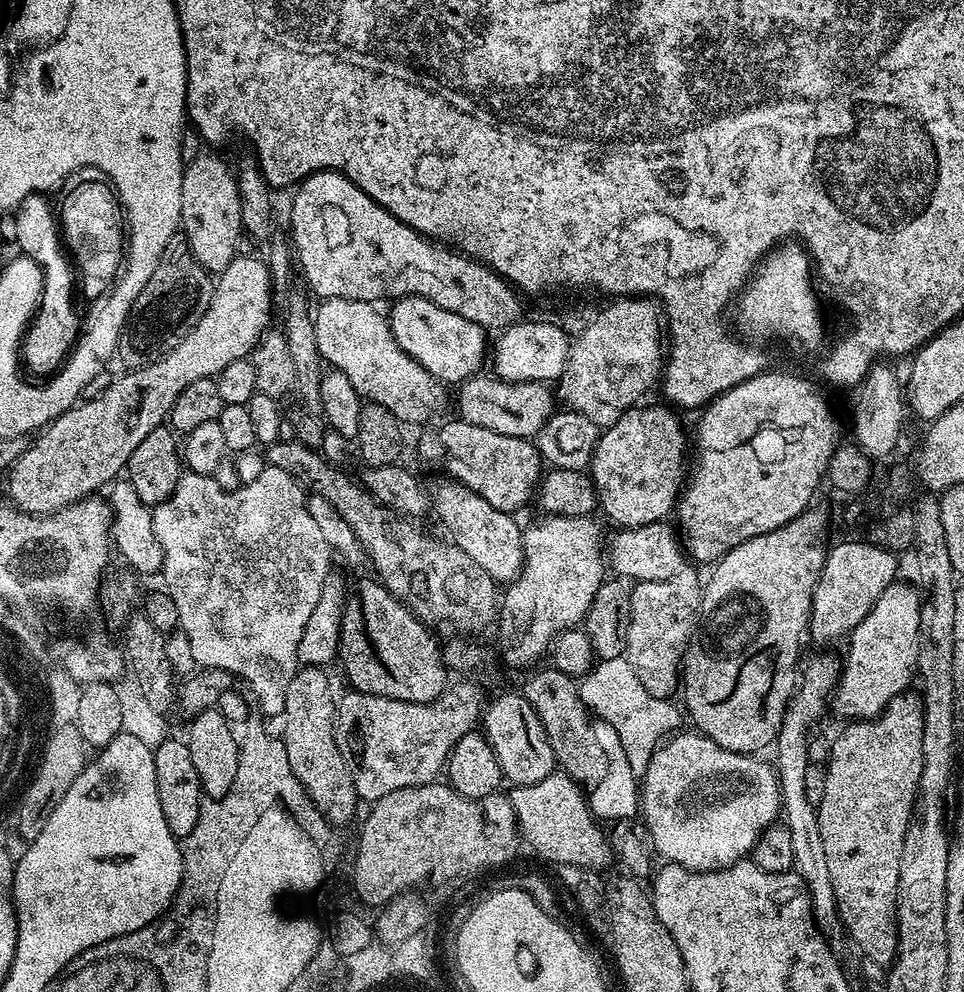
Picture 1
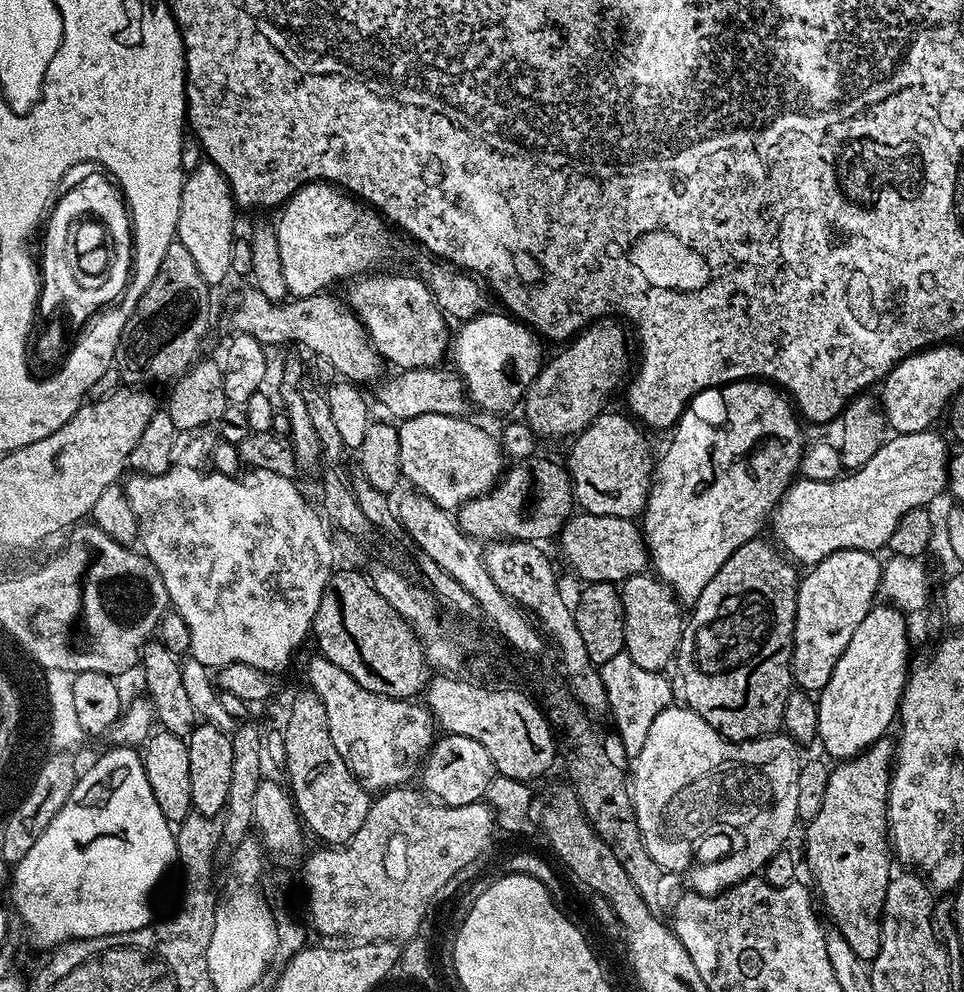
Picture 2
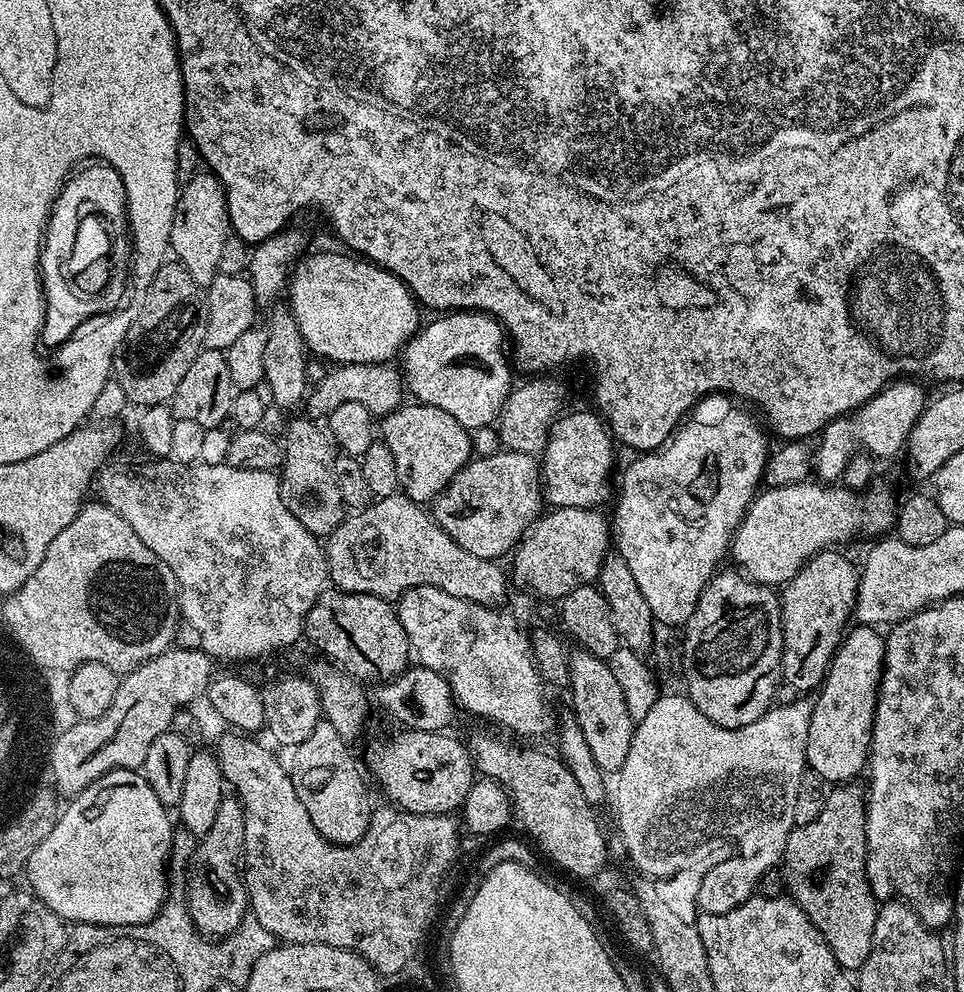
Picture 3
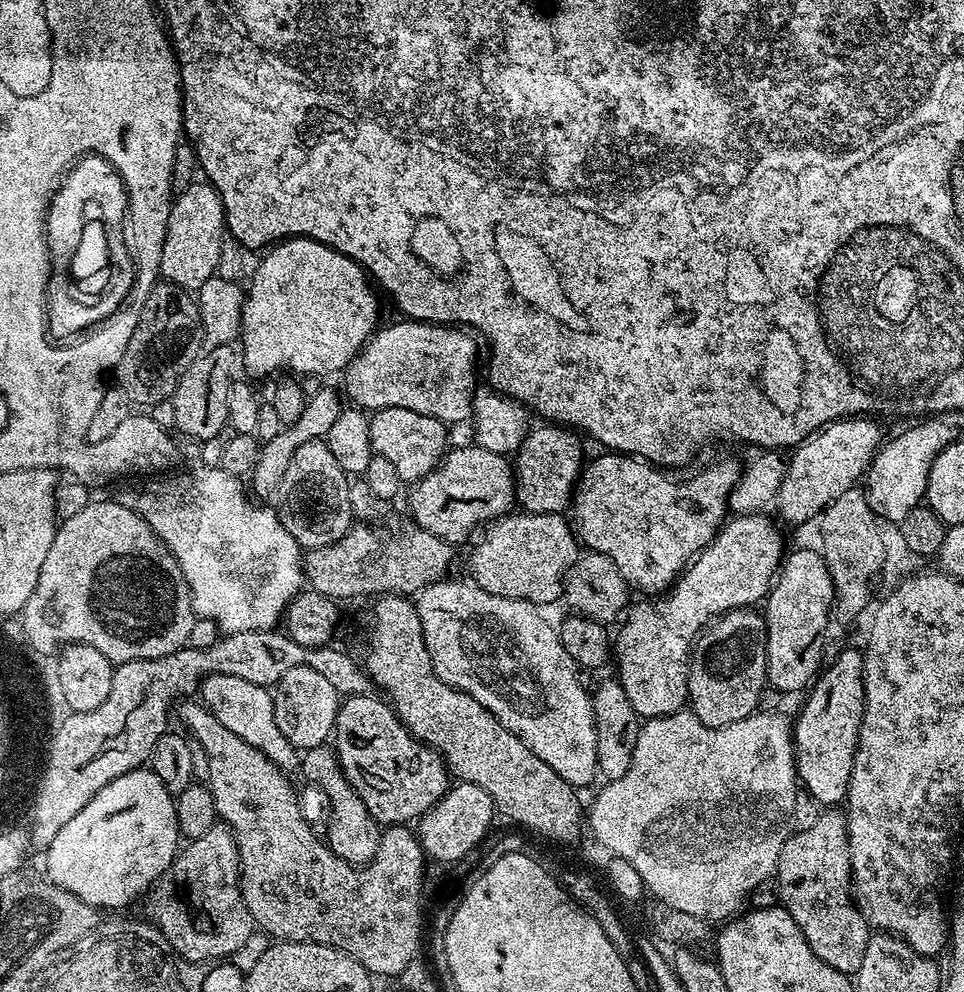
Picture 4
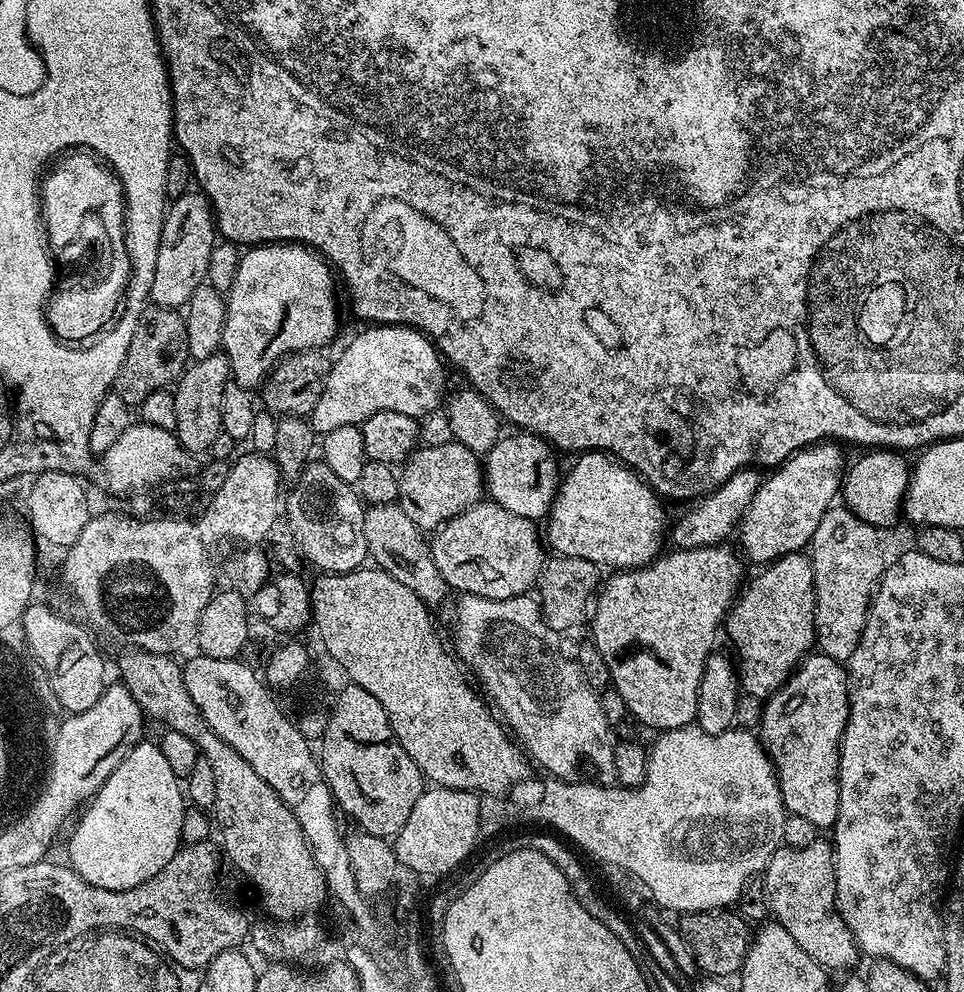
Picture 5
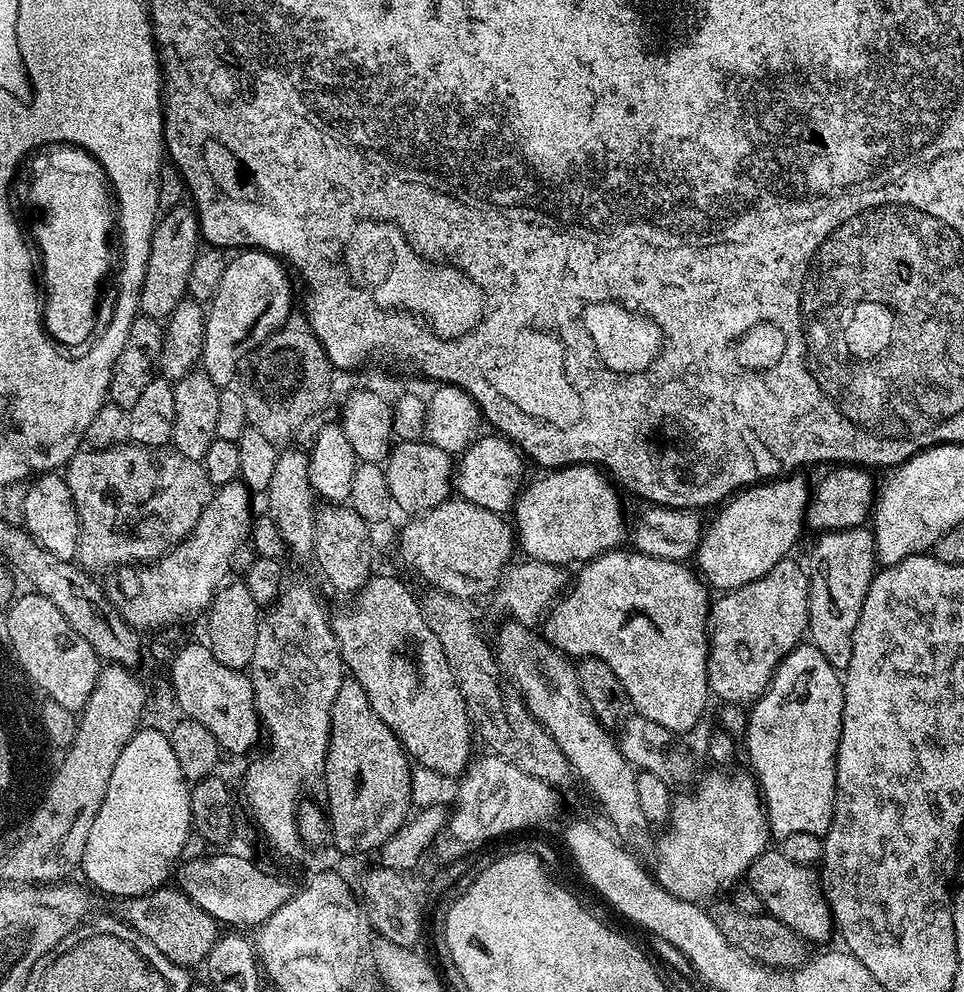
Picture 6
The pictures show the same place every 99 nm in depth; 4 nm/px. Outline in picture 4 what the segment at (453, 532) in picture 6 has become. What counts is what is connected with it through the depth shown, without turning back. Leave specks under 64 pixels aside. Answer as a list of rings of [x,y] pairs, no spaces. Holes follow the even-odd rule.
[[[520,510],[493,520],[479,533],[480,541],[468,556],[471,583],[490,594],[518,598],[537,606],[559,601],[564,594],[564,578],[582,555],[581,541],[573,525],[564,518],[555,512]]]

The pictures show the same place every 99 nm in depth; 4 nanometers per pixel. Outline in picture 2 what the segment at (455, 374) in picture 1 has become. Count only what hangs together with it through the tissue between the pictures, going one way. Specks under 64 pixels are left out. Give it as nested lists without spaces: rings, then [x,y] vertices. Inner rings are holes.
[[[365,274],[353,279],[347,285],[348,296],[346,303],[357,318],[364,323],[364,328],[368,331],[372,344],[376,347],[376,352],[387,361],[389,365],[397,364],[397,369],[405,368],[434,368],[441,363],[440,359],[445,359],[450,348],[450,328],[443,310],[436,304],[436,299],[432,296],[432,291],[427,284],[420,279],[419,275],[412,276],[380,276],[384,274]]]

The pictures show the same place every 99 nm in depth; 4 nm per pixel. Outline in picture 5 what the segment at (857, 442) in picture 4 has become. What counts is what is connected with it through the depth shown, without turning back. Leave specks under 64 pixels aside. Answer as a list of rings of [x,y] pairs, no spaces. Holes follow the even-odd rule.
[[[821,442],[801,448],[779,465],[769,480],[767,477],[761,483],[738,529],[739,547],[742,552],[744,547],[745,557],[748,555],[759,566],[767,566],[773,560],[811,545],[818,522],[822,522],[829,508],[833,507],[835,500],[832,499],[835,496],[837,499],[842,488],[846,459],[840,448],[836,442]]]

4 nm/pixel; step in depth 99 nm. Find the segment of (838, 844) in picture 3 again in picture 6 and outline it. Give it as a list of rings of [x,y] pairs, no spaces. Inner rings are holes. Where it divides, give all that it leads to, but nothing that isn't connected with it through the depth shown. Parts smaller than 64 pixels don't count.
[[[768,848],[748,868],[746,882],[758,894],[763,909],[786,924],[805,943],[820,944],[833,936],[832,911],[813,867],[791,862],[778,848]]]

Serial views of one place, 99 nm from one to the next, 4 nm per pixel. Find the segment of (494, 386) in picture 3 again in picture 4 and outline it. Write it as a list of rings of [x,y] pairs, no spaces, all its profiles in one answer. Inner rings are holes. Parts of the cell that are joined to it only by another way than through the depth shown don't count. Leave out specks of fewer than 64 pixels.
[[[407,318],[401,321],[401,324],[392,324],[389,328],[381,327],[348,365],[342,379],[343,391],[346,396],[348,391],[352,399],[349,401],[365,410],[414,410],[418,414],[438,418],[446,426],[468,420],[472,414],[472,401],[478,392],[477,337],[456,326]]]

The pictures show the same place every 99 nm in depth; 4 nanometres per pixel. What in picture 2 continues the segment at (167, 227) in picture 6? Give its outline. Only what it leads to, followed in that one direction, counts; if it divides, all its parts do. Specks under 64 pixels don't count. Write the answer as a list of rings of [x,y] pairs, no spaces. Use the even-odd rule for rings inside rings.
[[[201,162],[193,172],[187,173],[182,186],[182,202],[178,210],[178,226],[176,227],[176,239],[186,246],[186,251],[190,253],[190,258],[194,258],[194,266],[198,266],[198,274],[209,286],[220,284],[228,276],[228,271],[233,271],[232,248],[236,235],[236,212],[238,205],[232,194],[232,187],[228,184],[228,179],[211,162]]]

